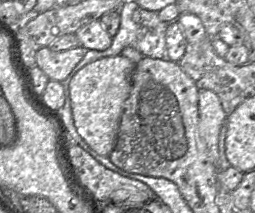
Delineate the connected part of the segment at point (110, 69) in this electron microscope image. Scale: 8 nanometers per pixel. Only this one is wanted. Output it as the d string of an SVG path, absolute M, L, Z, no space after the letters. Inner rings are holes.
M122 55L103 57L85 65L70 81L69 96L75 128L101 156L108 157L116 145L123 105L130 94L135 65Z

